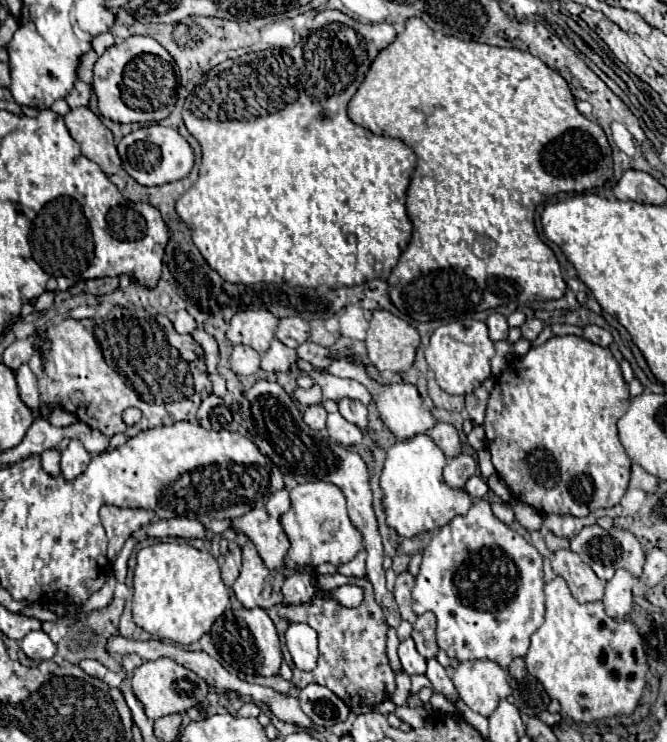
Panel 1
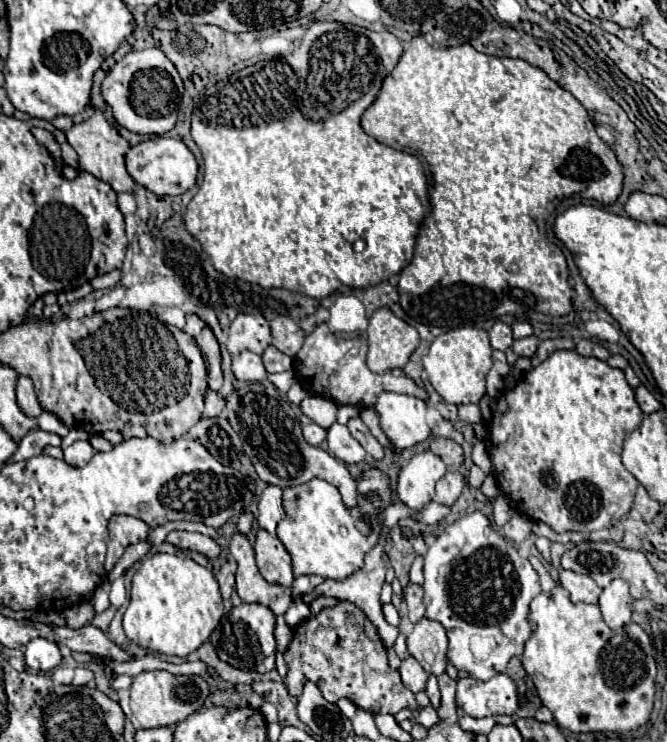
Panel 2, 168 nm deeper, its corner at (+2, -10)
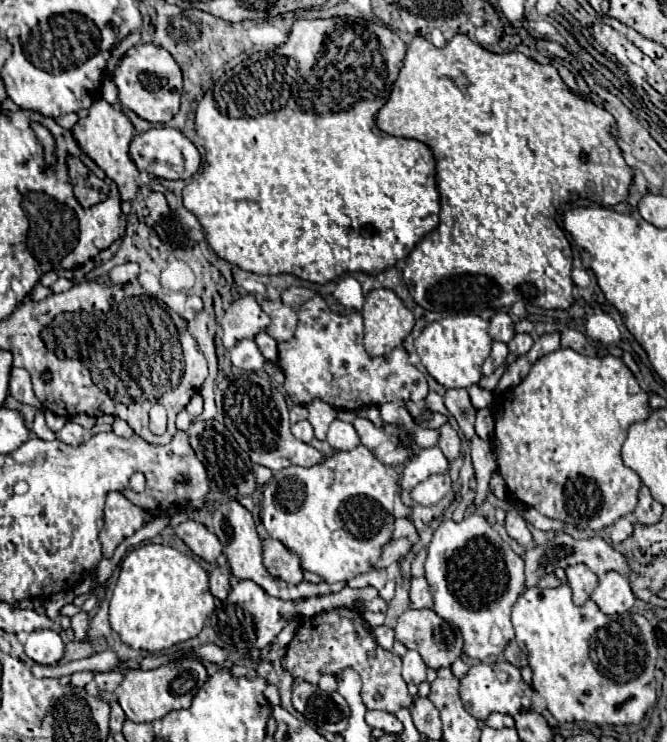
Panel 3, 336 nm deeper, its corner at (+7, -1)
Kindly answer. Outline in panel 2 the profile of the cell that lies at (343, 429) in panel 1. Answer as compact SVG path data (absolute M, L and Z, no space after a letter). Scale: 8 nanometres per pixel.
M334 423L328 429L328 447L334 457L342 459L344 463L360 463L366 457L364 447L350 435L348 427L340 423Z

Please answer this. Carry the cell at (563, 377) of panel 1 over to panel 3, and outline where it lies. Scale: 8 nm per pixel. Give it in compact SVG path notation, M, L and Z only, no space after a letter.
M559 348L543 358L539 358L533 366L531 372L527 374L527 378L515 386L499 404L497 414L495 414L495 454L497 454L497 466L499 466L499 474L503 476L503 480L507 482L507 490L515 500L521 500L527 506L533 506L535 510L539 510L541 514L561 520L565 524L575 526L577 530L603 530L607 526L613 526L621 516L629 514L635 510L637 506L637 494L641 488L641 478L623 464L621 460L621 446L627 438L627 430L631 424L635 422L643 422L649 418L649 392L645 392L635 376L631 374L631 370L623 364L621 358L615 356L605 356L605 358L597 358L597 356L583 356L571 348Z

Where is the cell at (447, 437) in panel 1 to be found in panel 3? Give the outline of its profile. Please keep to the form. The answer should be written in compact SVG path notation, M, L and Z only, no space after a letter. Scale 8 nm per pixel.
M443 424L443 426L439 428L439 432L441 432L439 448L443 450L445 458L447 458L449 462L455 460L455 458L459 458L459 454L461 454L461 440L459 440L457 432L453 430L453 426L451 426L451 424Z

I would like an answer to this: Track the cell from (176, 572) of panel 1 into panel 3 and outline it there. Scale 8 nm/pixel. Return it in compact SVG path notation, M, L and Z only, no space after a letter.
M149 542L121 560L121 574L109 600L109 624L129 648L159 652L195 638L213 614L213 602L207 572L191 556Z

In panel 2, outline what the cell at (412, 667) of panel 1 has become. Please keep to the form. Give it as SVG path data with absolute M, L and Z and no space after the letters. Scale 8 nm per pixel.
M406 657L400 665L400 677L402 677L402 683L412 691L412 693L418 693L426 687L426 679L428 679L428 673L422 669L422 665L414 659L414 657Z

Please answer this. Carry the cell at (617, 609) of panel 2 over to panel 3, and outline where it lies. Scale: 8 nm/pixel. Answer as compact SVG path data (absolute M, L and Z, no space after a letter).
M607 572L599 580L597 590L591 594L591 600L605 614L623 614L635 604L635 596L631 592L629 580L619 572Z

